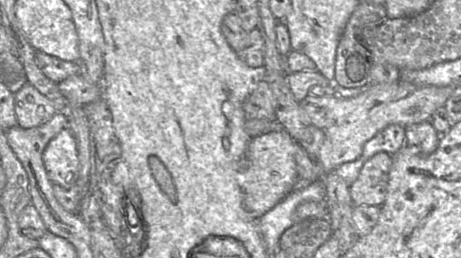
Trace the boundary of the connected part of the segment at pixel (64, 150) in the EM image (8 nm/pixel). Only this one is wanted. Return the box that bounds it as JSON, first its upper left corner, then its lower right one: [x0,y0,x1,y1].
[42,127,80,188]

